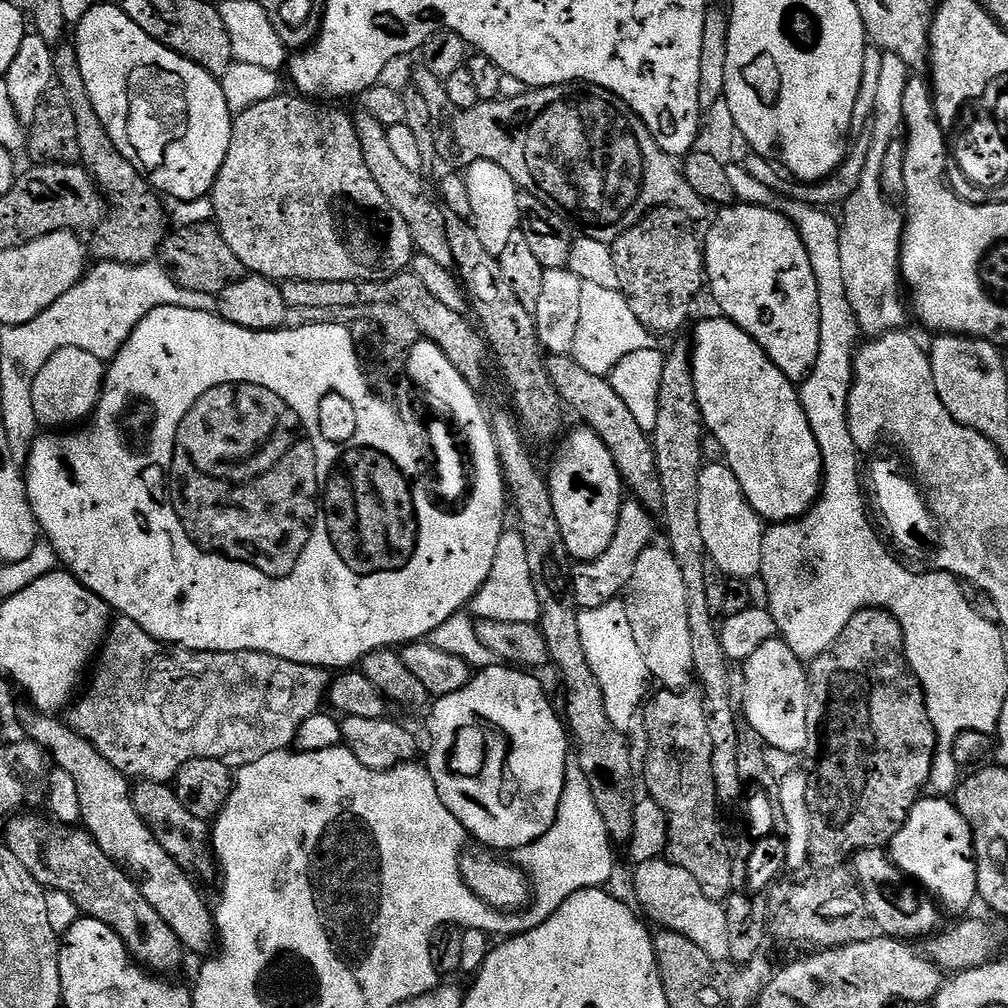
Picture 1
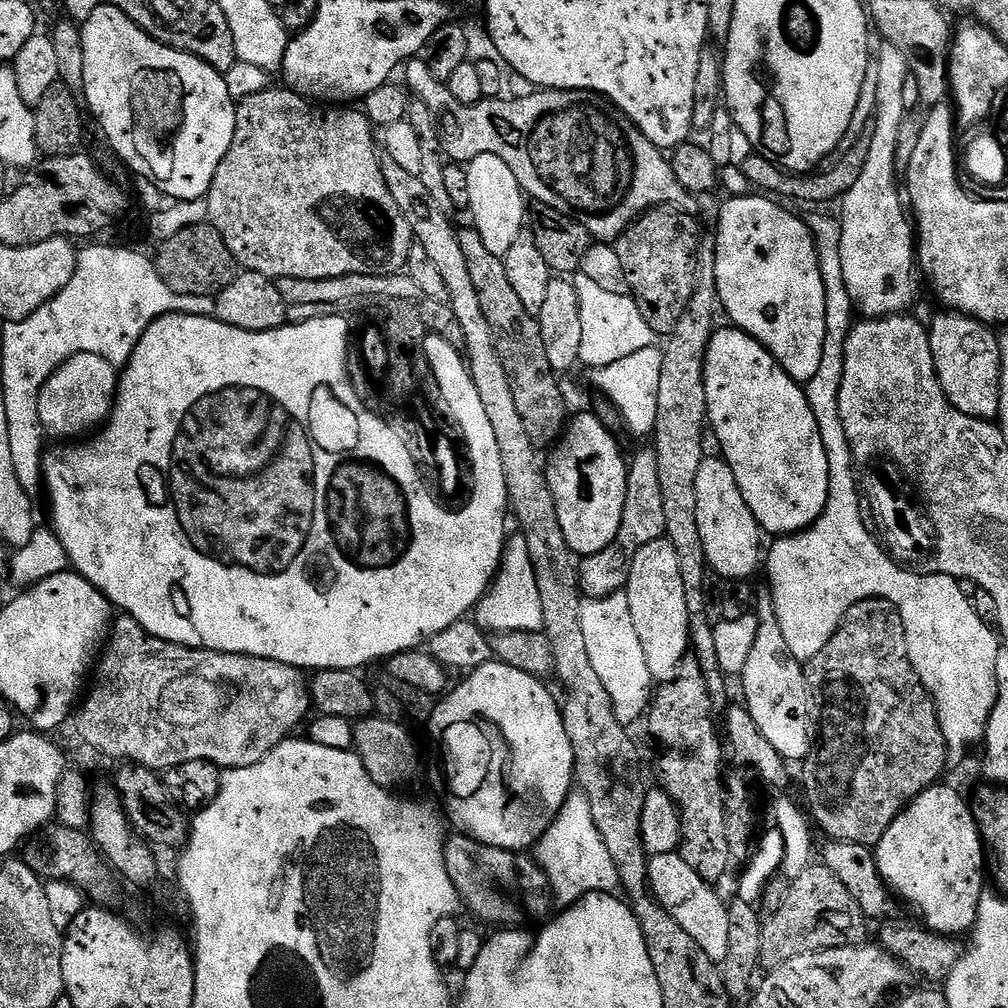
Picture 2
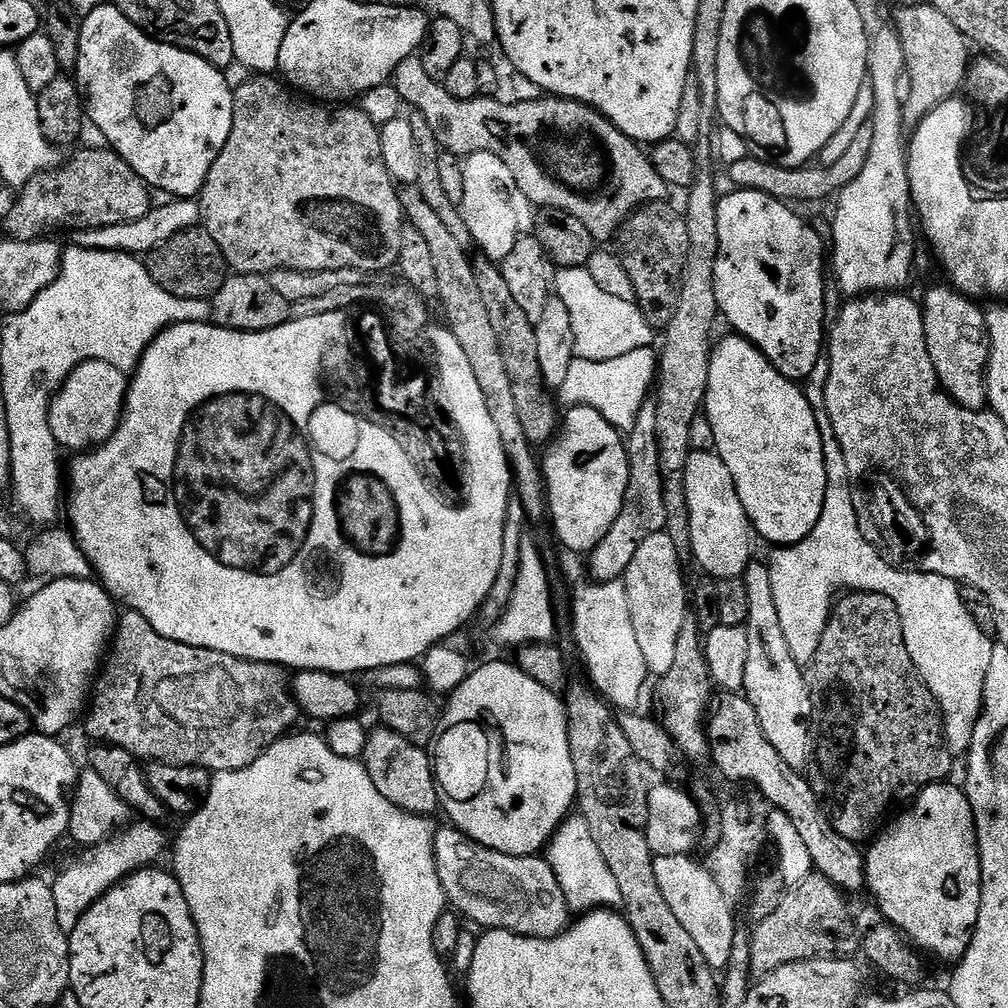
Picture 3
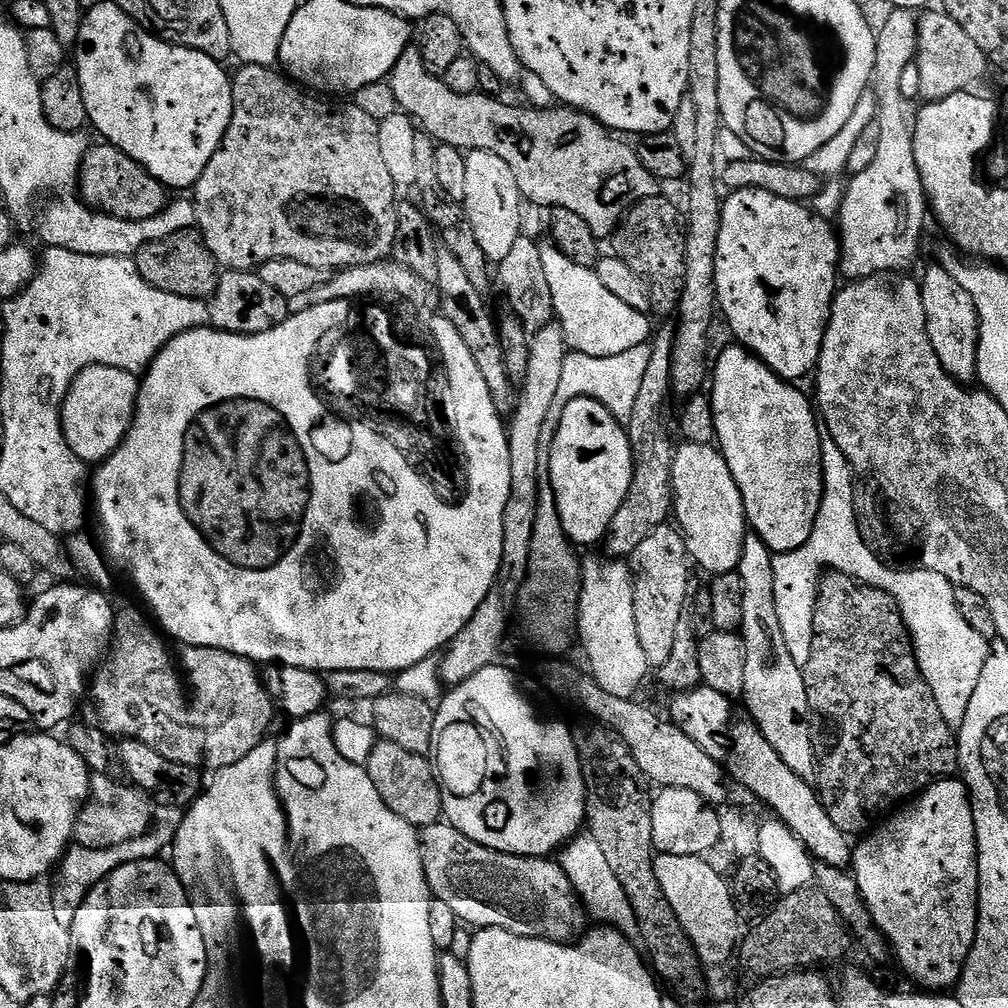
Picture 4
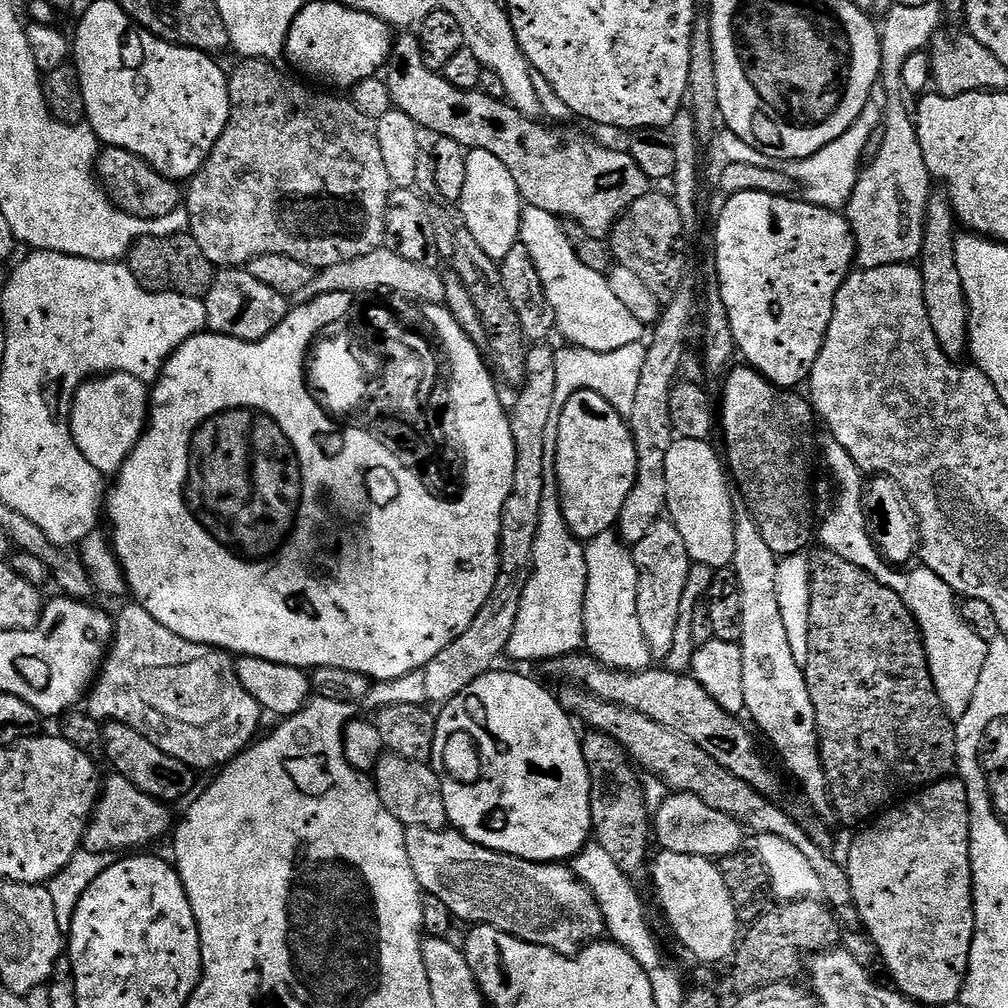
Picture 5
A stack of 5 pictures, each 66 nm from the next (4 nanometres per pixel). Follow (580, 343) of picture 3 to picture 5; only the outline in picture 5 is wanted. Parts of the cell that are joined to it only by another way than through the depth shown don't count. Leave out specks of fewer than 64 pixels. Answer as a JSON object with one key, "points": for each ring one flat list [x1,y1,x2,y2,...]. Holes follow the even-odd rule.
{"points":[[525,207,520,222,520,243,526,246,526,250,530,250,530,258,538,270,538,278,546,290,546,298,550,306,554,306,554,318,559,335,564,335,569,345,596,352,612,352,645,339,646,326,638,322,638,318,634,318,634,314,630,314,630,310,626,310,626,306,622,306,618,298,614,298,614,290,610,290,605,273,590,270,590,266,585,266,580,261,557,217,546,210]]}

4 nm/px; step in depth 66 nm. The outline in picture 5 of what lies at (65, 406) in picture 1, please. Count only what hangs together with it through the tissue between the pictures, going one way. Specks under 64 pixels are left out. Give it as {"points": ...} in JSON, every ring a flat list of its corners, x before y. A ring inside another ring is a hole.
{"points":[[109,372,106,376,87,380,76,391,72,413,68,415,68,425,86,462,90,462,90,466,94,466,94,470,98,470,101,476,112,478,119,473,126,458,143,438,149,411,150,388,145,381,134,378,134,374]]}

